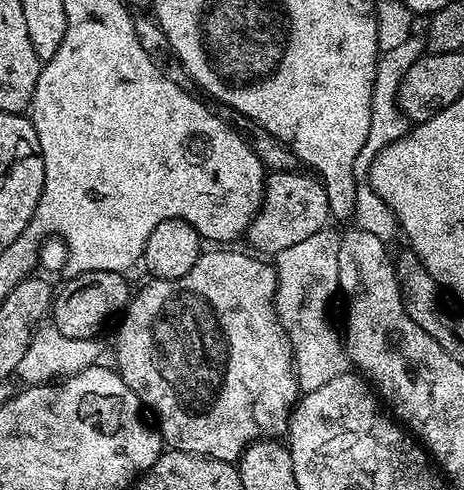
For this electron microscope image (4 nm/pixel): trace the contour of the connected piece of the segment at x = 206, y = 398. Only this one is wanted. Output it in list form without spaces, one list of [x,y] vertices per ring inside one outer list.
[[[235,249],[204,250],[199,256],[197,265],[185,273],[185,277],[176,279],[152,278],[143,288],[136,290],[125,314],[118,320],[119,332],[115,335],[115,363],[119,376],[133,389],[133,393],[148,412],[155,414],[154,422],[168,448],[194,455],[208,455],[211,459],[235,463],[243,456],[243,450],[256,439],[274,439],[288,434],[292,410],[300,398],[301,388],[295,372],[295,361],[292,359],[290,341],[284,335],[282,325],[275,314],[275,290],[278,289],[278,273],[266,258],[258,254],[246,255]]]

